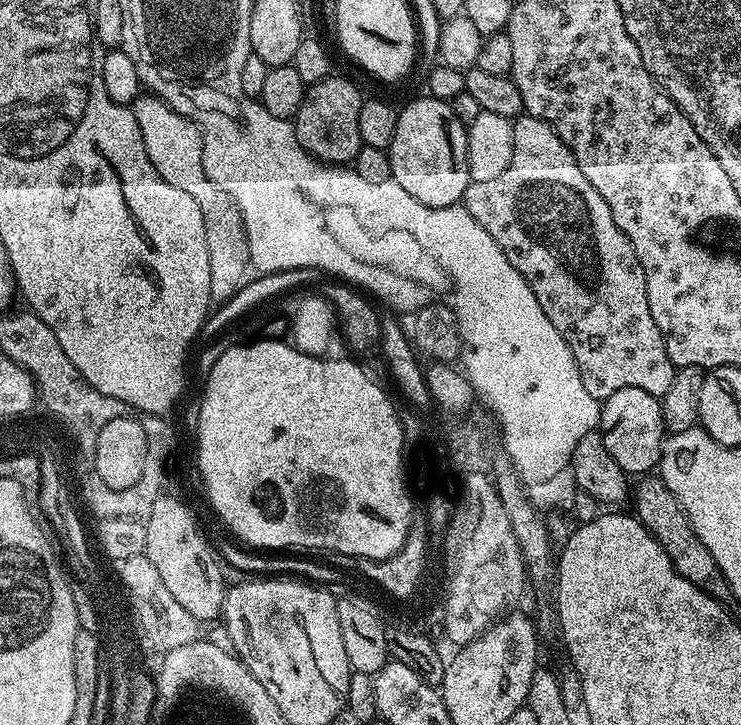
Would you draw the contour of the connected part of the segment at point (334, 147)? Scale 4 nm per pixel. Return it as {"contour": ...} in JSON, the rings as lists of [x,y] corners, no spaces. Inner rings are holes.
{"contour":[[[330,74],[325,80],[307,85],[304,101],[294,117],[296,137],[306,151],[321,164],[348,166],[362,147],[358,132],[358,110],[362,95],[344,76]]]}

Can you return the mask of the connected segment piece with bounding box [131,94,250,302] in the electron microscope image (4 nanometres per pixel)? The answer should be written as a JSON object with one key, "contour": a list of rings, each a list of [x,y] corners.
{"contour":[[[155,94],[141,95],[131,105],[131,110],[138,118],[138,130],[142,130],[144,149],[154,170],[158,170],[170,186],[190,194],[190,198],[198,202],[206,226],[206,250],[210,254],[210,294],[213,301],[228,301],[245,283],[244,271],[250,268],[246,230],[242,214],[230,194],[226,194],[222,186],[214,186],[214,182],[206,178],[206,170],[202,170],[204,140],[199,128]]]}

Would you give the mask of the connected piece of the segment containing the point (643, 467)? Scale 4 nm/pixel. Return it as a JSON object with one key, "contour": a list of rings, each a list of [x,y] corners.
{"contour":[[[638,386],[614,390],[614,394],[610,394],[601,403],[598,431],[606,450],[610,450],[614,462],[618,462],[618,466],[622,466],[624,472],[648,474],[659,465],[666,429],[661,401],[654,394],[638,390]]]}

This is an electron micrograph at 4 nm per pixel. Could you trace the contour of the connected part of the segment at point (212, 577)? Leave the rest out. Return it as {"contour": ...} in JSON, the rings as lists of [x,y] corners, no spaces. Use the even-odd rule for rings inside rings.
{"contour":[[[161,494],[154,504],[154,510],[150,510],[150,518],[146,522],[146,542],[143,555],[145,561],[150,566],[154,566],[154,570],[158,570],[158,578],[162,578],[166,590],[170,590],[170,595],[179,602],[182,610],[187,610],[197,622],[212,620],[215,616],[217,619],[223,613],[226,585],[221,575],[218,574],[217,557],[214,552],[212,556],[211,550],[208,549],[208,540],[200,533],[200,528],[196,525],[191,510],[178,497]]]}

